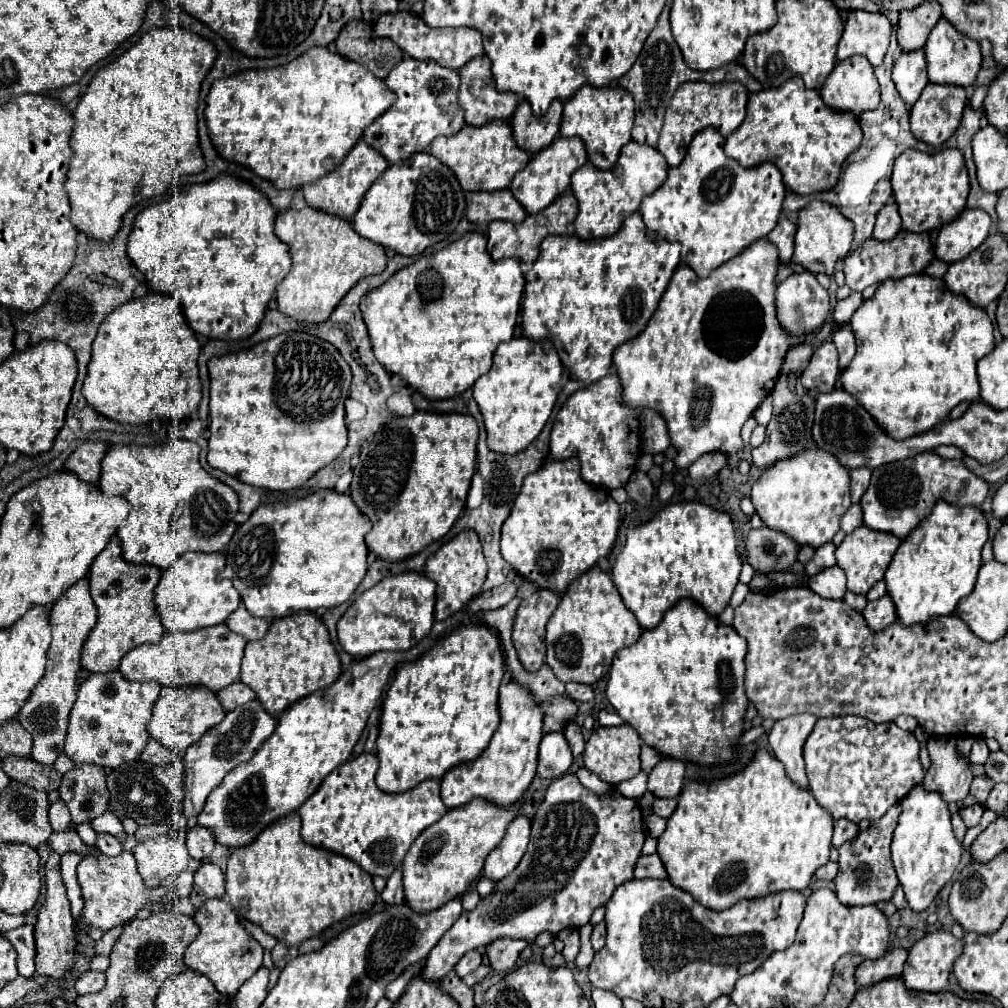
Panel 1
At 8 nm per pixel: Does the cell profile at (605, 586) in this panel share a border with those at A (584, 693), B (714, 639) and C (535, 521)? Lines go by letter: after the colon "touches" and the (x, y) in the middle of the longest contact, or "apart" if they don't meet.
A: touches (580, 682)
B: touches (622, 648)
C: touches (575, 578)

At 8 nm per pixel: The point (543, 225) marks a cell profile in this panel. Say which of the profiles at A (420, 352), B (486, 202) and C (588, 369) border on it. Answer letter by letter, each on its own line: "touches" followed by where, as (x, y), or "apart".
A: touches (503, 257)
B: touches (506, 220)
C: touches (543, 240)

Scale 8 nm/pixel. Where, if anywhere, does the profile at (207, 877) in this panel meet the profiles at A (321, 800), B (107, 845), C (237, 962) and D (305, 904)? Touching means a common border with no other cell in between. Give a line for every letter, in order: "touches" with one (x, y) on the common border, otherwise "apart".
A: apart
B: apart
C: touches (209, 898)
D: touches (224, 883)

